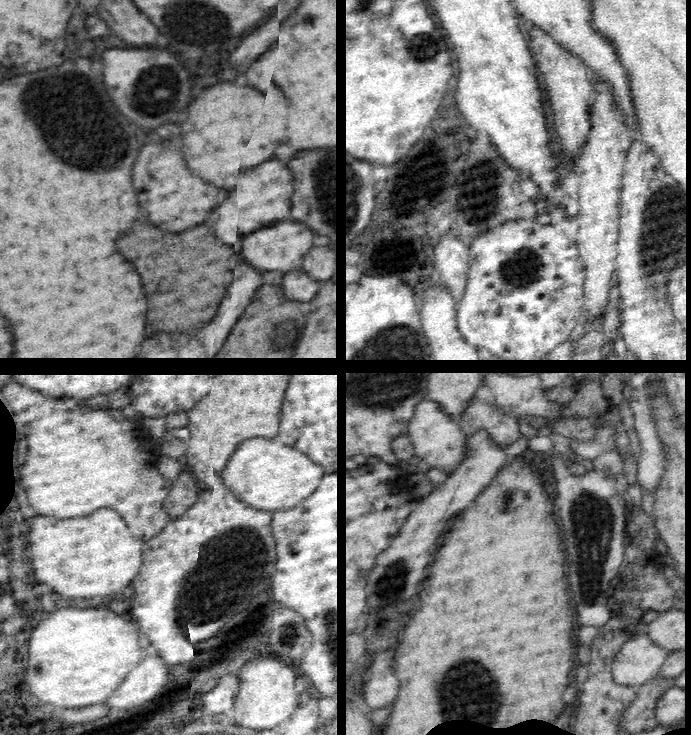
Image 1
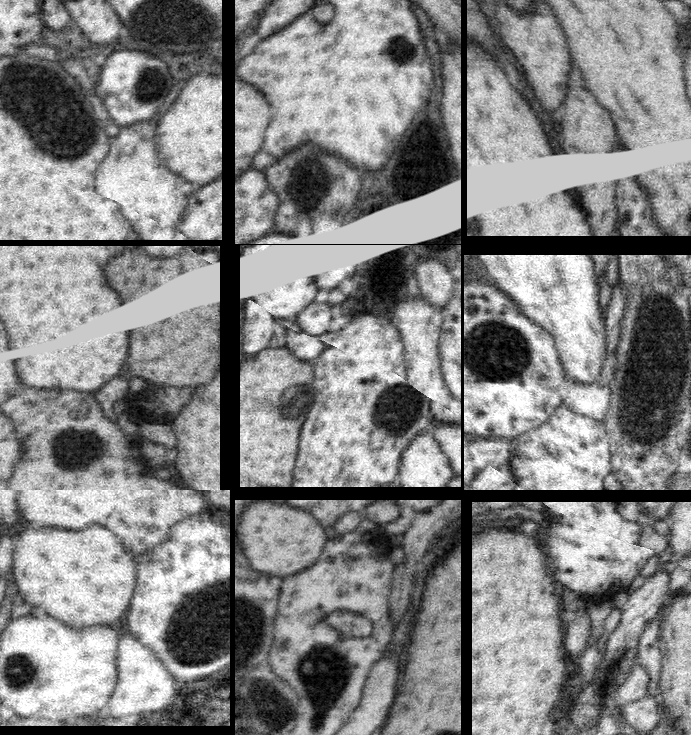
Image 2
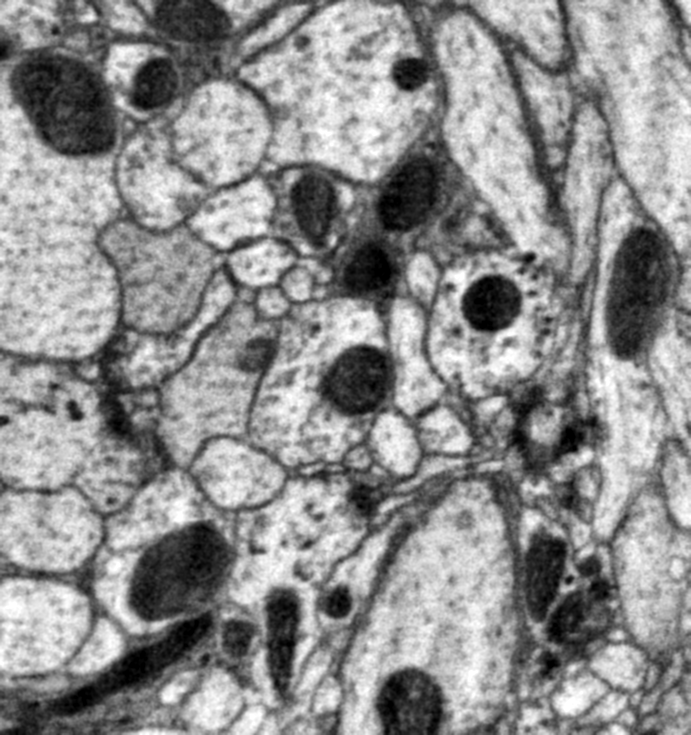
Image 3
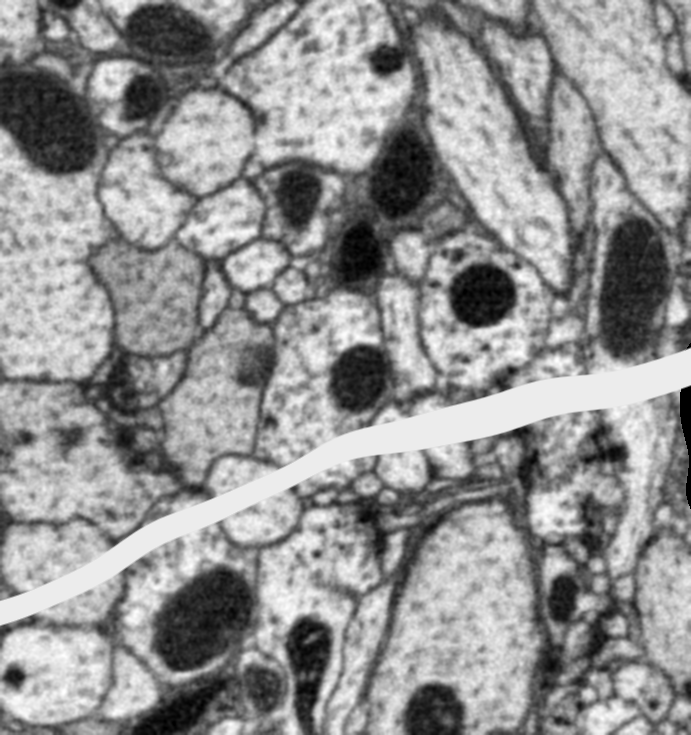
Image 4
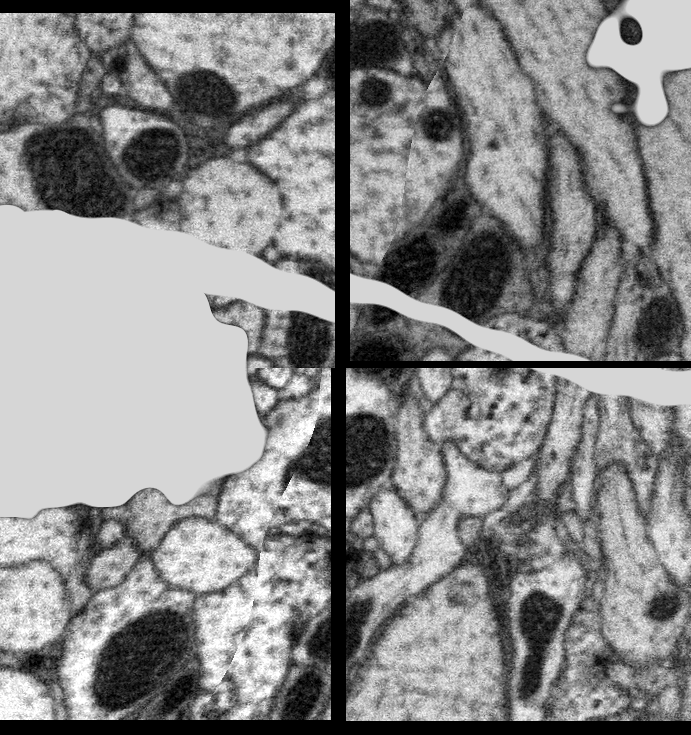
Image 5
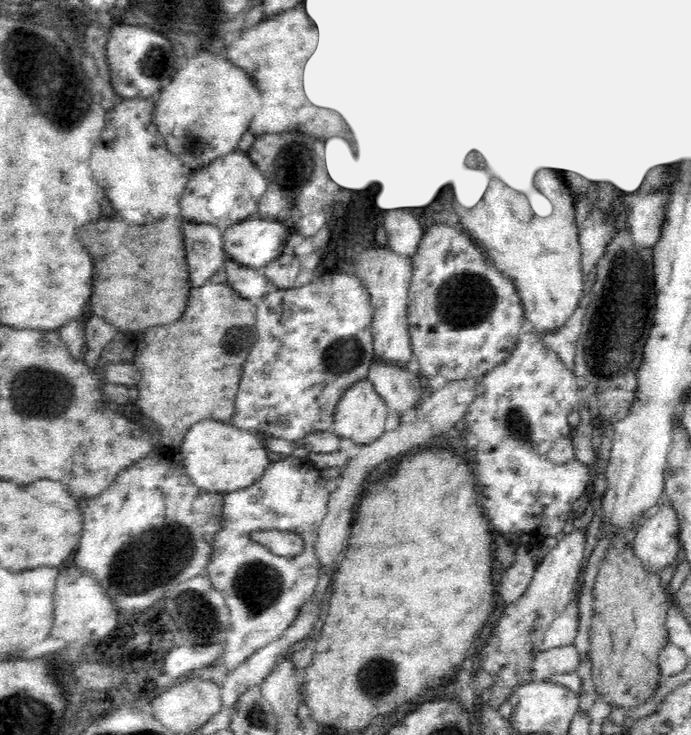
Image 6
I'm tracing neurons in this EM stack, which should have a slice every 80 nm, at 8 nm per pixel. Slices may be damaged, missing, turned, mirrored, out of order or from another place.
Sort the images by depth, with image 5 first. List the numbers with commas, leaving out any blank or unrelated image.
5, 1, 3, 4, 2, 6

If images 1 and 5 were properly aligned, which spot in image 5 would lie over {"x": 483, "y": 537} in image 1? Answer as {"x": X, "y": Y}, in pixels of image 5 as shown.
{"x": 428, "y": 625}

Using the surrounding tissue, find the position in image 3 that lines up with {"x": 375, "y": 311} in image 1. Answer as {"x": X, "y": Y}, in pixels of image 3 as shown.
{"x": 343, "y": 335}

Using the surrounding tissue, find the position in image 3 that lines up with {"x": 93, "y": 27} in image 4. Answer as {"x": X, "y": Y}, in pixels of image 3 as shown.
{"x": 115, "y": 9}

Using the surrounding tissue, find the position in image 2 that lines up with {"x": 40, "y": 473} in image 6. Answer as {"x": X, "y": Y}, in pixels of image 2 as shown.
{"x": 91, "y": 521}

